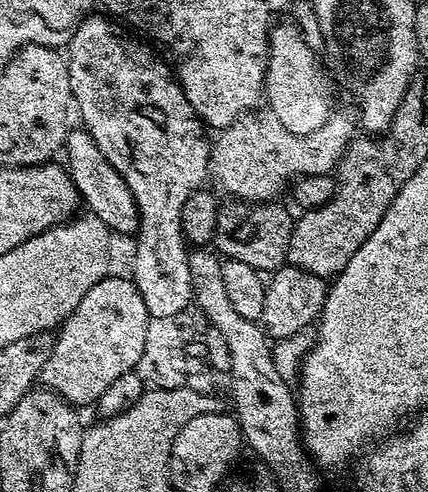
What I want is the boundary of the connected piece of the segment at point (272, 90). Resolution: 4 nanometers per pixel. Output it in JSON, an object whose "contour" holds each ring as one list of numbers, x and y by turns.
{"contour":[[278,22,271,27,264,96,270,112,291,137,319,133,329,123,330,102,321,80,316,77,316,56,297,26,290,22]]}

